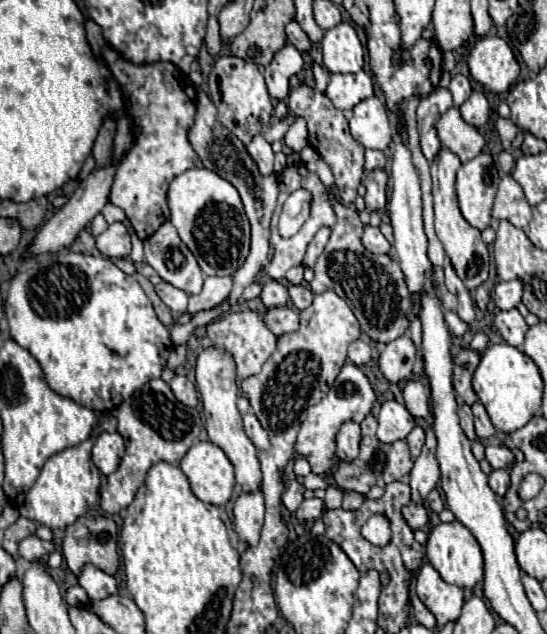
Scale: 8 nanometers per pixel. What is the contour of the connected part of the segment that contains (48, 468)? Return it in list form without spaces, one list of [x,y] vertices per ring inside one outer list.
[[[86,439],[84,443],[64,449],[56,455],[52,455],[42,471],[32,489],[26,493],[25,500],[19,508],[20,515],[52,531],[56,529],[66,529],[72,525],[78,517],[82,517],[98,499],[98,487],[100,487],[100,473],[90,461],[90,449],[92,449],[94,439]]]

